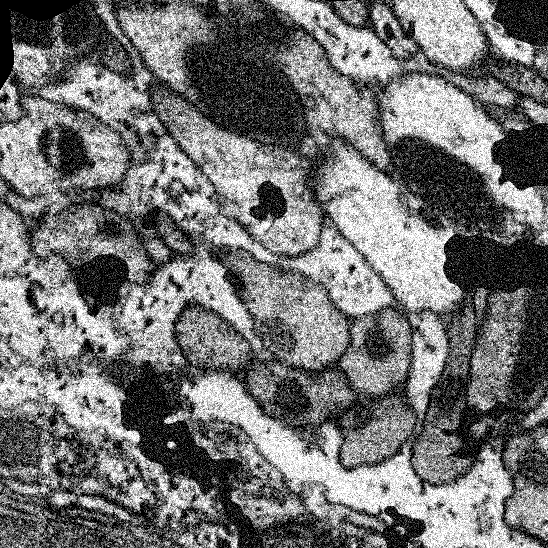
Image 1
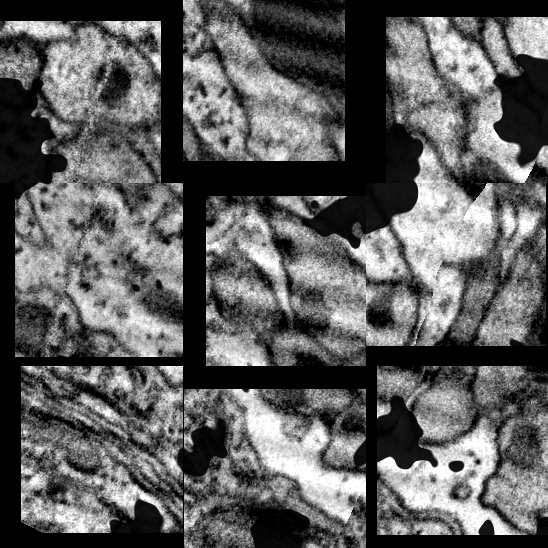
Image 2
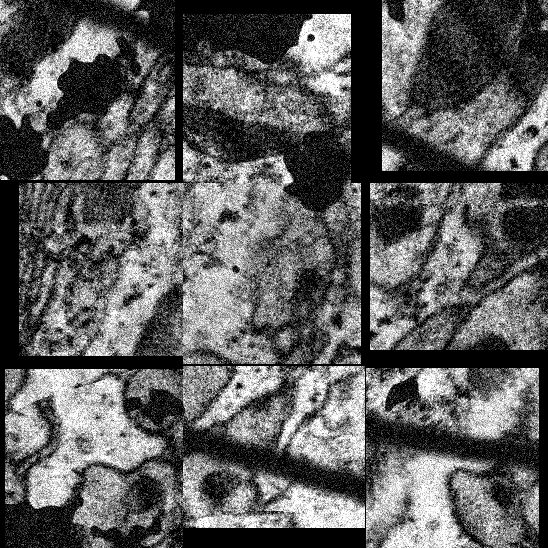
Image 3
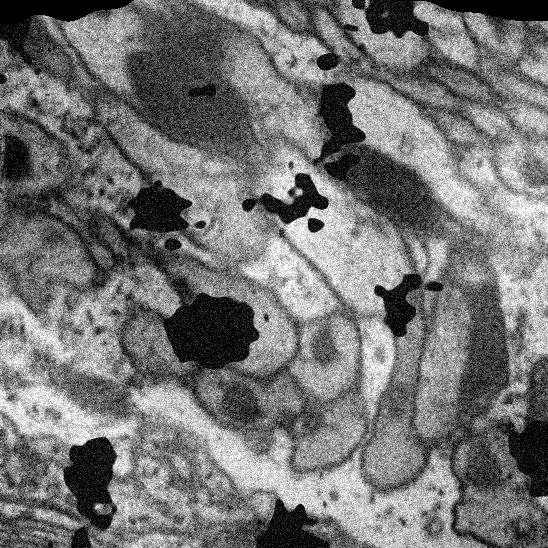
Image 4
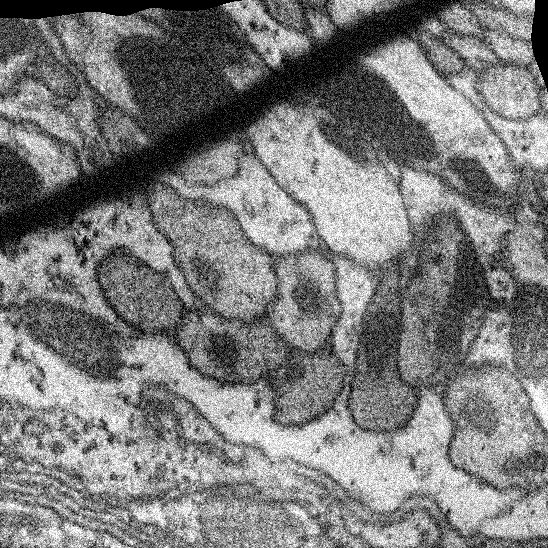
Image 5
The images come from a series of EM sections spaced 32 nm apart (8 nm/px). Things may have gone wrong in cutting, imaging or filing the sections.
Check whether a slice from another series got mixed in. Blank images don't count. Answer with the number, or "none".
none

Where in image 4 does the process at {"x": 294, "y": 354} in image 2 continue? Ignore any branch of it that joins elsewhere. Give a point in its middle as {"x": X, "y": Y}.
{"x": 239, "y": 401}

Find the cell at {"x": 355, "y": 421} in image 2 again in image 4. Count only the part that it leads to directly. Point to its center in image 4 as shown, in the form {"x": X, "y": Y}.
{"x": 325, "y": 434}

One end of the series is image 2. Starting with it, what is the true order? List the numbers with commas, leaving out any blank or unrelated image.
2, 4, 1, 3, 5

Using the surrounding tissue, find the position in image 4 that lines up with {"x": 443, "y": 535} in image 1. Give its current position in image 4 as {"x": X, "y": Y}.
{"x": 394, "y": 543}

